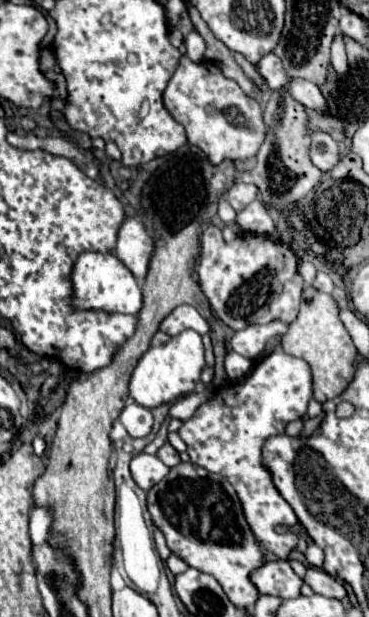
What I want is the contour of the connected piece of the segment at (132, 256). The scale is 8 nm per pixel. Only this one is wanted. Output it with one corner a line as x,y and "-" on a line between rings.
125,219
117,233
115,255
141,283
147,275
149,257
153,251
151,233
137,219

